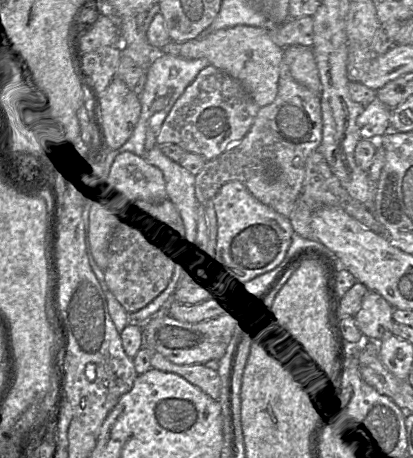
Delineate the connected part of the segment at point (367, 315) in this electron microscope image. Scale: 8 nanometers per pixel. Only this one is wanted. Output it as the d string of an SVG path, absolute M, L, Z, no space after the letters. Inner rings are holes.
M367 291L361 309L354 316L356 326L365 339L381 342L390 332L394 308L378 293Z

